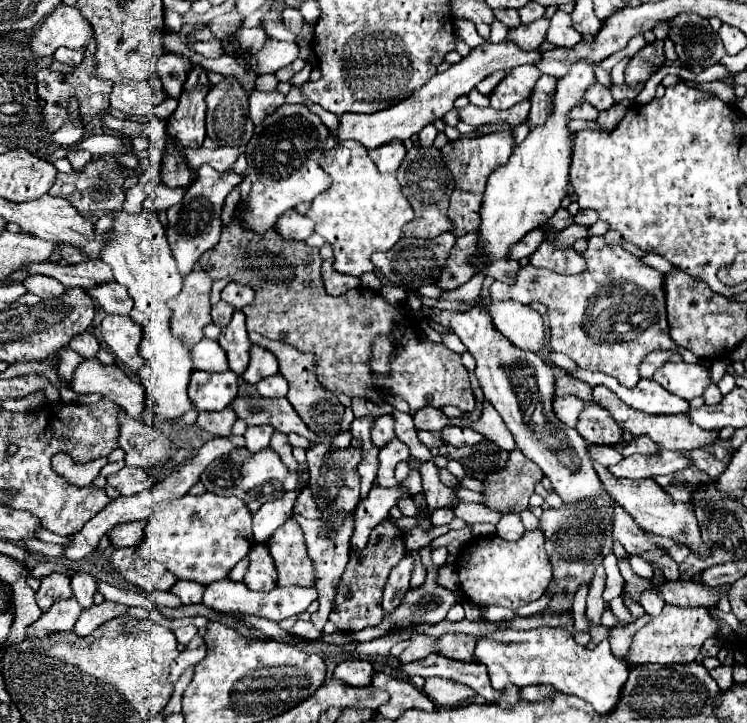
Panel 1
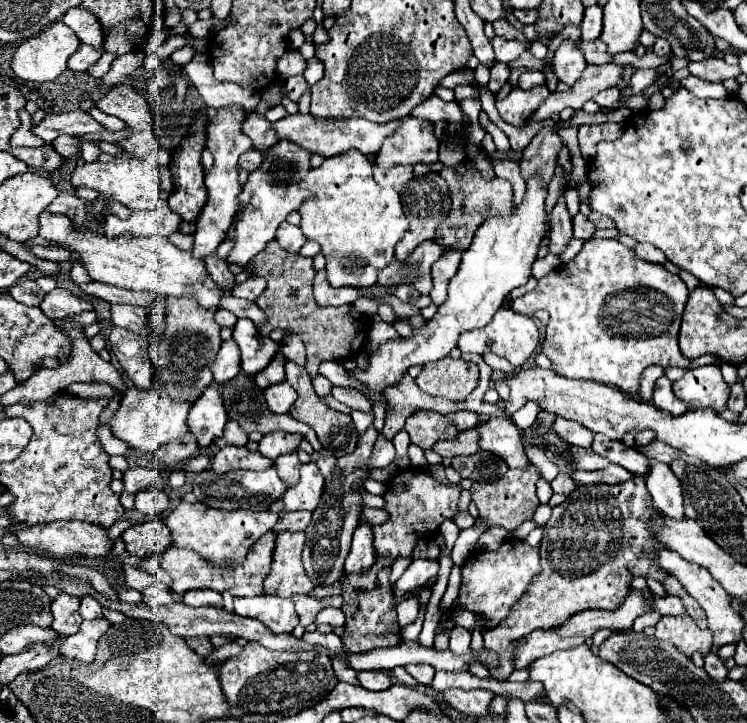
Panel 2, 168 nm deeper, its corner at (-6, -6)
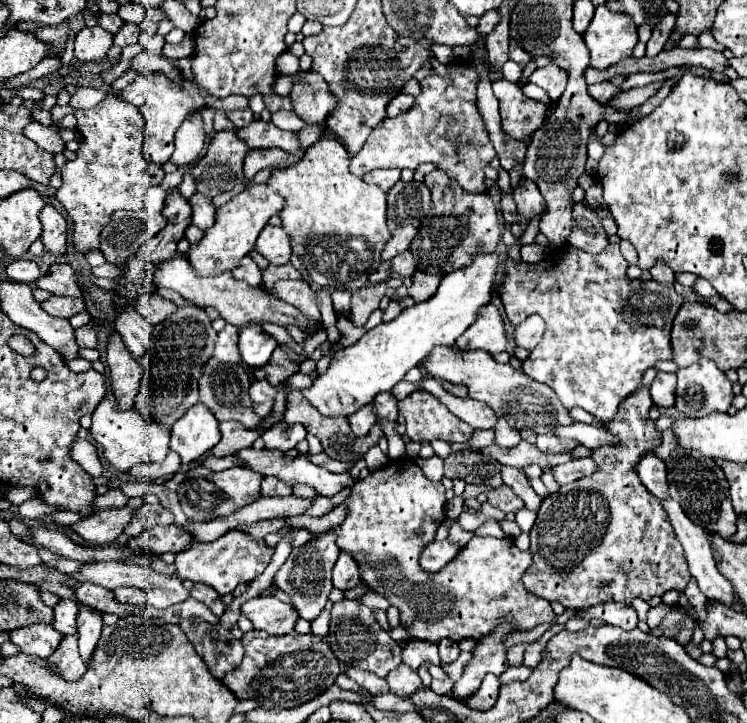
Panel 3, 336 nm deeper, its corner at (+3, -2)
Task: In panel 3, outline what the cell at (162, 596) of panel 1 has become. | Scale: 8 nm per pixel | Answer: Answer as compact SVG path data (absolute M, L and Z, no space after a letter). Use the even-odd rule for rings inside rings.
M118 587L118 589L114 589L114 595L116 595L118 601L132 603L132 605L142 605L142 603L148 601L146 593L136 589L136 587Z

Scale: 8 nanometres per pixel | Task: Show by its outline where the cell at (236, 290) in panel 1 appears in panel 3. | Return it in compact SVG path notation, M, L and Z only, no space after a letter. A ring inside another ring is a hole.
M244 257L240 261L240 265L238 265L238 269L232 271L232 275L234 275L234 279L242 279L242 281L246 281L252 287L258 287L260 281L262 281L260 269L258 269L258 265L250 257Z

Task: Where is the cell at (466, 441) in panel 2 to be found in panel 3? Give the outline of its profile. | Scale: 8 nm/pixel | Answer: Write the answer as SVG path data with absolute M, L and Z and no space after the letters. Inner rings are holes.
M476 429L472 439L466 441L466 445L470 449L484 449L484 447L492 445L492 441L494 441L494 433L490 429Z

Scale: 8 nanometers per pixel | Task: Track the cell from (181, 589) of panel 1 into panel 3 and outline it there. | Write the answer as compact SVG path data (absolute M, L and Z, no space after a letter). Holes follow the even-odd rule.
M194 583L192 591L190 591L190 597L204 603L216 617L220 617L224 613L224 605L220 601L220 595L212 587L208 587L204 583Z

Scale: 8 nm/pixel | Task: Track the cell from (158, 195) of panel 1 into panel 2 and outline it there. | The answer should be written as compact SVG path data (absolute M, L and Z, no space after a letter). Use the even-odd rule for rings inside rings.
M163 201L151 211L137 211L131 213L129 219L119 219L117 215L109 215L105 219L105 235L115 239L119 235L133 235L133 237L169 237L179 229L179 215L170 210L167 201Z

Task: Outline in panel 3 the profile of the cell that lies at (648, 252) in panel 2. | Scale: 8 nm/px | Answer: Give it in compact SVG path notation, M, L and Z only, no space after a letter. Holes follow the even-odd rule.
M656 261L652 267L650 267L650 275L662 283L672 283L674 281L674 271L670 271L670 267L662 261Z

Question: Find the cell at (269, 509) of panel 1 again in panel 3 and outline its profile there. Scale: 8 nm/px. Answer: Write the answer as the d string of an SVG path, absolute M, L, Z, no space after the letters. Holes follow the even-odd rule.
M248 447L248 449L242 449L242 451L238 451L236 453L236 457L244 463L244 465L248 465L252 471L256 471L256 473L260 473L260 475L276 475L280 481L284 481L284 483L288 483L288 485L298 485L298 483L304 483L304 485L310 485L310 487L314 487L316 489L316 493L318 495L336 495L338 491L342 491L346 485L350 485L352 483L352 477L348 475L348 473L330 473L330 471L326 471L326 469L322 469L322 467L318 467L318 465L314 465L310 459L306 459L306 457L294 457L294 459L288 459L286 457L286 453L282 453L282 451L276 451L276 449L252 449L252 447Z

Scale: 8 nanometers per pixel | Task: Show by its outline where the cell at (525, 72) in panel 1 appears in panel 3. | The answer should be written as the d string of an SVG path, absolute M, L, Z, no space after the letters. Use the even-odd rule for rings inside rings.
M506 79L494 81L494 95L500 101L502 129L514 139L526 139L532 135L548 115L548 107L526 97L522 89Z

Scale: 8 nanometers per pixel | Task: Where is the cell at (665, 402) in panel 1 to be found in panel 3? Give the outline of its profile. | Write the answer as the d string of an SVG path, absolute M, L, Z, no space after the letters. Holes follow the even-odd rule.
M658 371L656 379L650 385L652 401L656 407L672 407L674 405L674 373L662 373Z

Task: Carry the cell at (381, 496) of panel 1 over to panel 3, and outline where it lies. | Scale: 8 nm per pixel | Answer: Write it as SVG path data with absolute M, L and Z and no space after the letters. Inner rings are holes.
M340 553L336 565L334 565L334 587L336 589L352 589L360 583L360 569L358 563L354 561L354 557L350 553Z

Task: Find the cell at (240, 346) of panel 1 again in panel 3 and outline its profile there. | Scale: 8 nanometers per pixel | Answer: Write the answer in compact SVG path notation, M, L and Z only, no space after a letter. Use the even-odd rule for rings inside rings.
M250 323L238 333L238 351L246 365L262 367L268 363L272 351L278 347L276 339L262 331L258 323Z

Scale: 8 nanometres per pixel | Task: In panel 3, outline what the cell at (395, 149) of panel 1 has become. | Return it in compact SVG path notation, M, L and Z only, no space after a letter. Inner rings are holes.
M374 169L374 171L364 175L366 183L378 185L382 191L388 191L398 179L400 179L400 171L398 169Z

